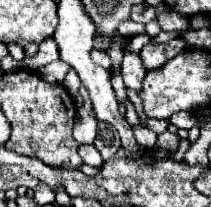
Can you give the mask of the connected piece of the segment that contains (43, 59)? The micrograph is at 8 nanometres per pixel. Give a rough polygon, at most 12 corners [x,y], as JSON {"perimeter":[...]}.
{"perimeter":[[52,37],[40,43],[34,57],[24,57],[26,69],[40,69],[56,61],[58,49]]}

